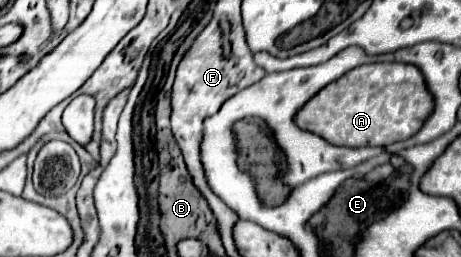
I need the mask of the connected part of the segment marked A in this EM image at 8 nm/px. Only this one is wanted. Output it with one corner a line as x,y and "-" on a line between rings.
376,62
362,64
354,70
346,72
342,78
324,86
314,98
310,98
294,116
298,128
322,136
326,142
334,146
388,146
392,142
400,142
410,138
422,124
426,116
432,112
432,96
426,90
426,82
422,72
416,66
402,62

